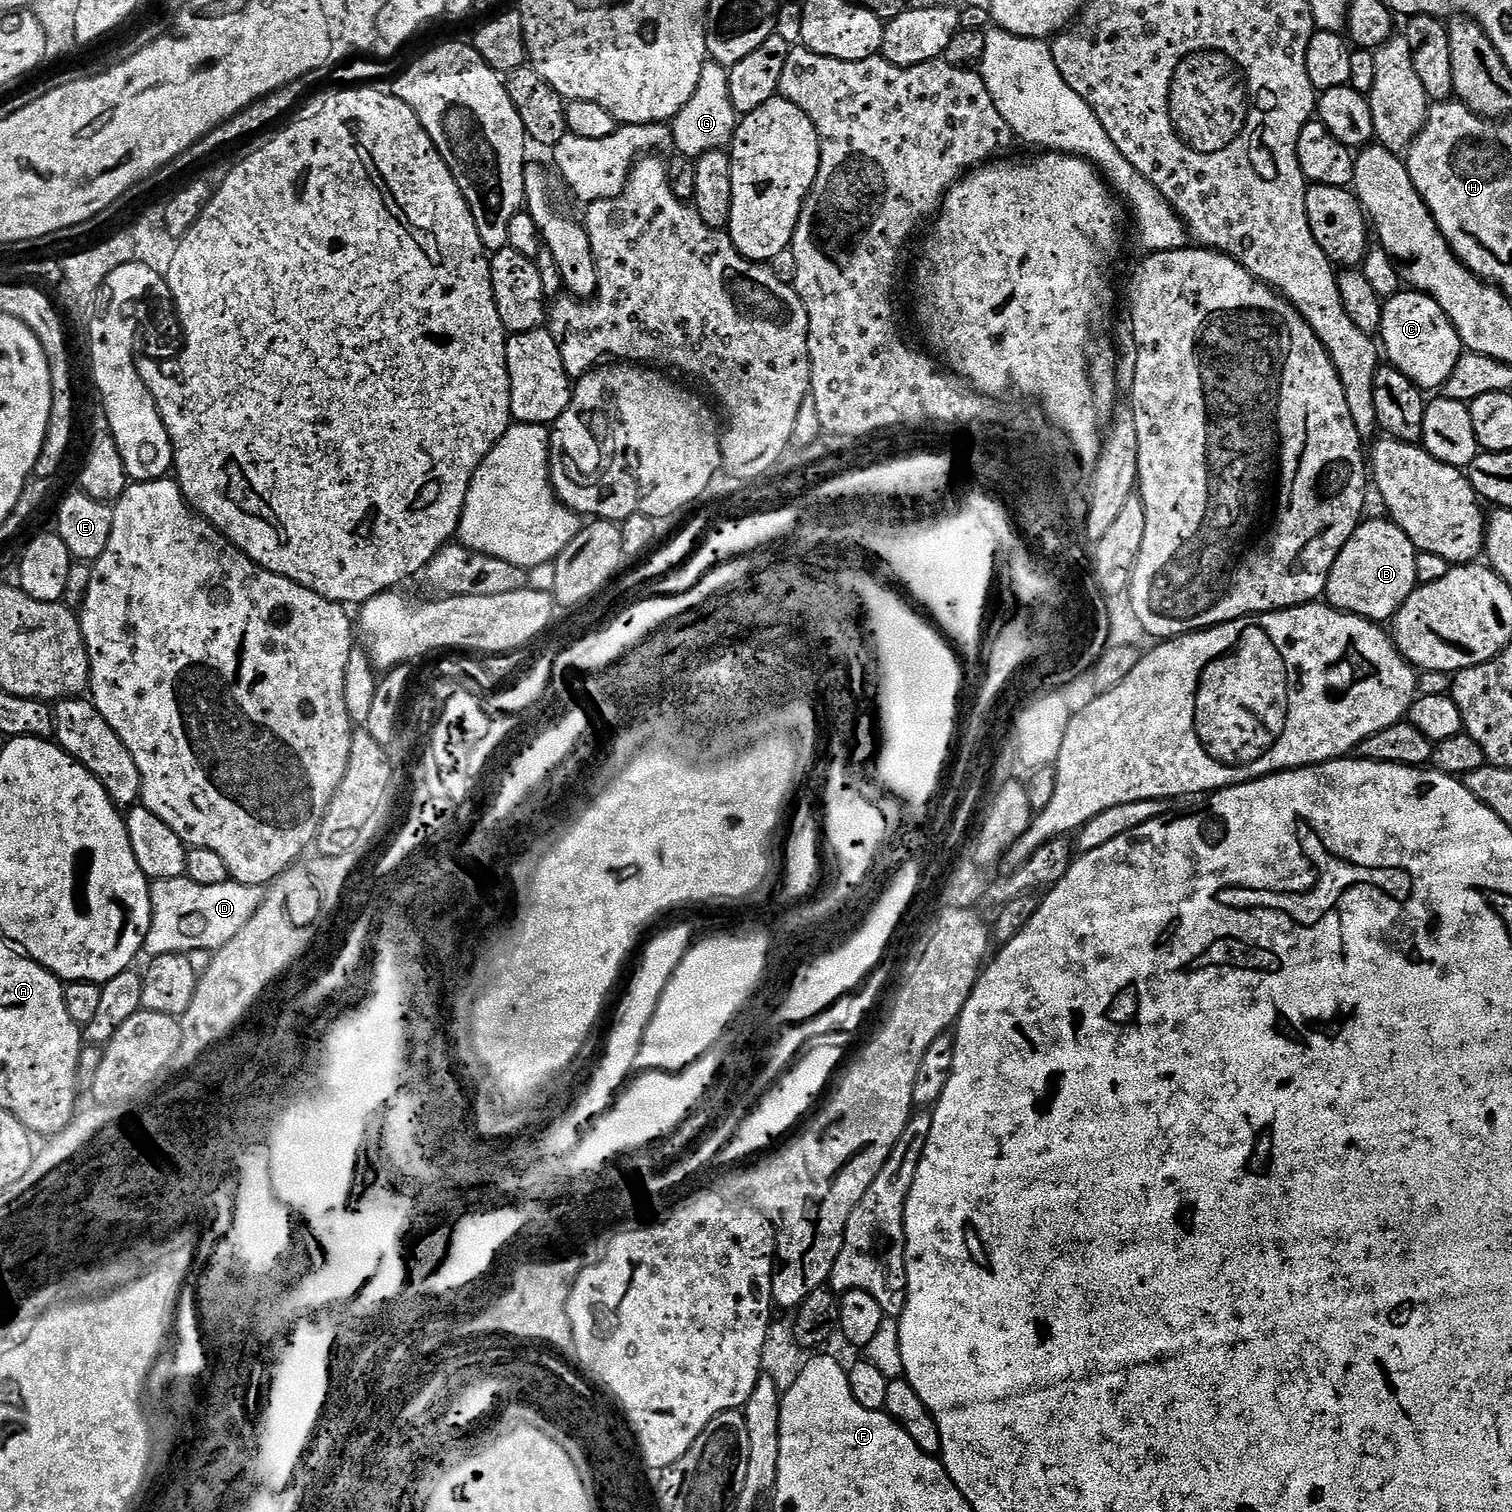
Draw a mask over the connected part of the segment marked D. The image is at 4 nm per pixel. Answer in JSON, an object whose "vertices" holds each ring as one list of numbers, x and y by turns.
{"vertices":[[187,876,169,880,153,880,150,884,152,890,152,921,148,937,144,940,143,951,149,957,162,954,185,954,194,950,210,950,215,953,225,948,234,937,254,918,266,899,265,889,254,884,237,884,229,878,222,886,198,886,198,882,190,882]]}

